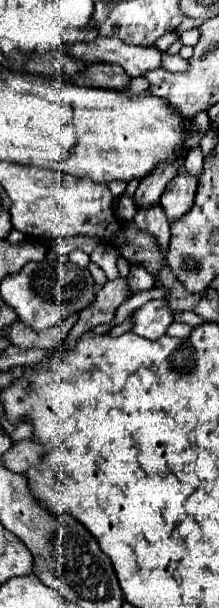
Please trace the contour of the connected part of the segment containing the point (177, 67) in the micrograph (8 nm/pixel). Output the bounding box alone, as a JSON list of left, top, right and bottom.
[163,53,189,71]

